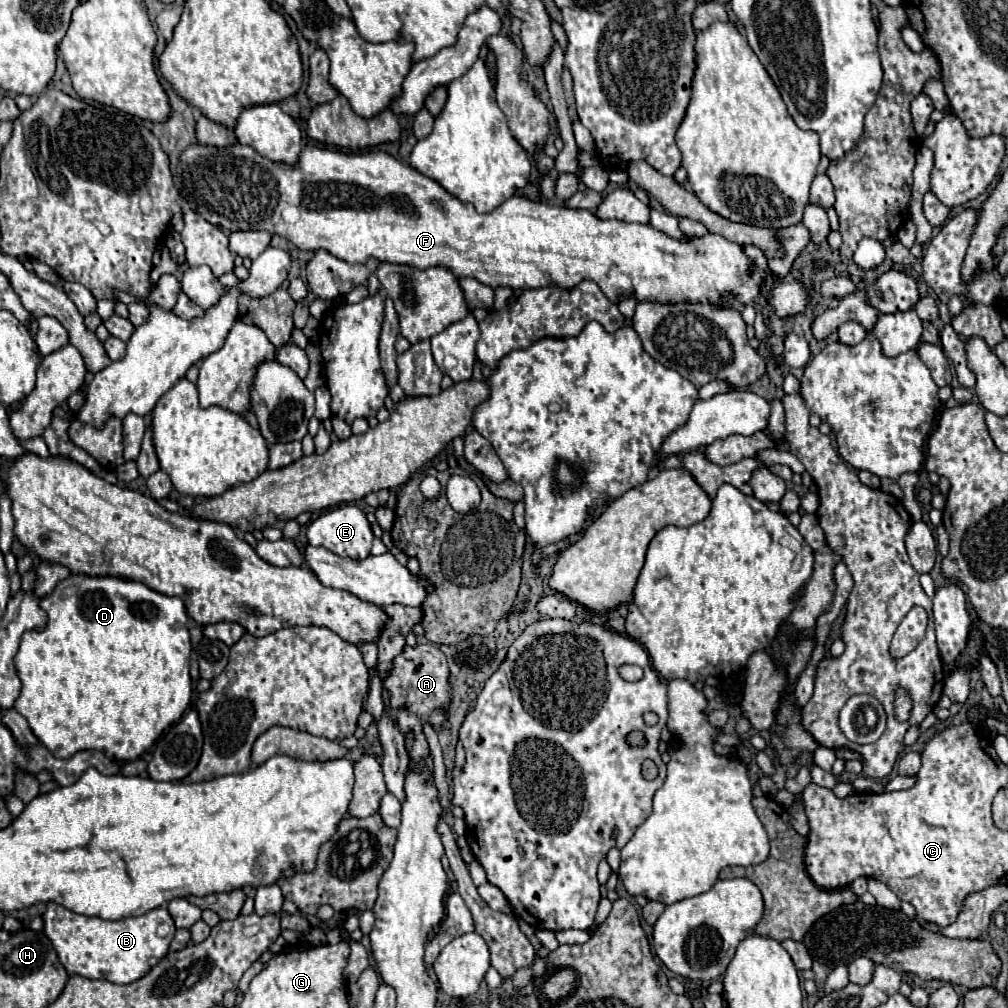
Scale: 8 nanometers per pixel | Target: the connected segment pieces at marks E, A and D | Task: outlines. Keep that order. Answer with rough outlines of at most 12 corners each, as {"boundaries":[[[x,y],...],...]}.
{"boundaries":[[[344,505],[308,525],[314,547],[366,559],[374,539],[364,511]],[[436,645],[406,647],[386,679],[410,759],[428,753],[422,723],[442,725],[448,665]],[[70,575],[14,657],[54,757],[134,761],[189,708],[188,613]]]}

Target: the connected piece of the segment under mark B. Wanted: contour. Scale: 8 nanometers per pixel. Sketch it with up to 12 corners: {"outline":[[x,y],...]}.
{"outline":[[46,903],[70,975],[132,983],[168,953],[164,907],[104,921]]}

